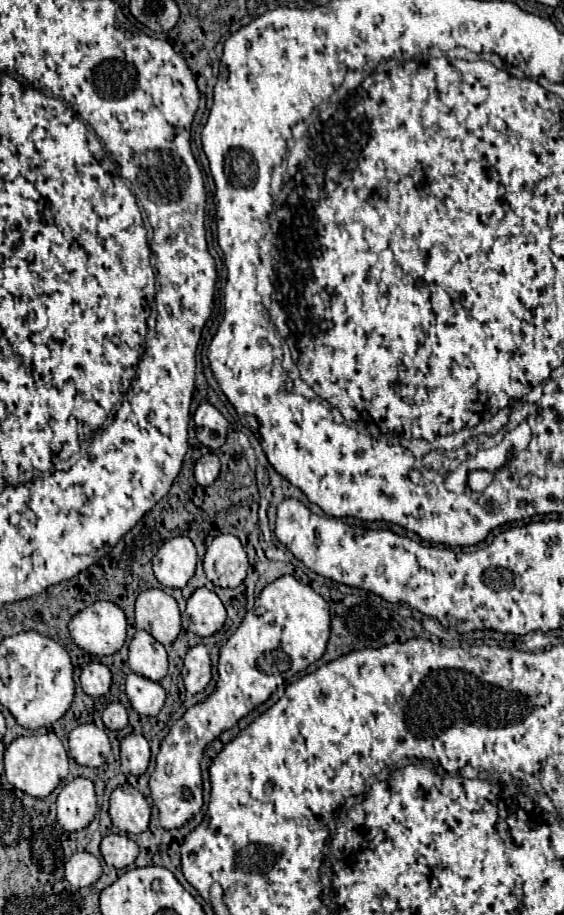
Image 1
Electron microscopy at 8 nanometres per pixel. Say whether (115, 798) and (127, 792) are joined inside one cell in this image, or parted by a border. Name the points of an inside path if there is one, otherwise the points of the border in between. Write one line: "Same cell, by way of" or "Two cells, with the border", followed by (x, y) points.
Same cell, by way of (117, 798)

